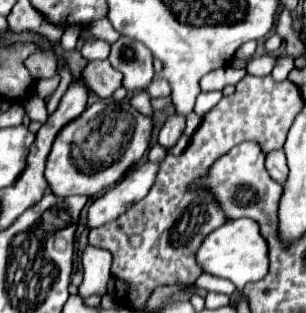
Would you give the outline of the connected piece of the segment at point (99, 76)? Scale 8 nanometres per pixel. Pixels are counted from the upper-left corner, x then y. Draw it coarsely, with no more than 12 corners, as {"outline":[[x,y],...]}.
{"outline":[[91,61],[81,73],[85,85],[101,99],[121,87],[109,61]]}

